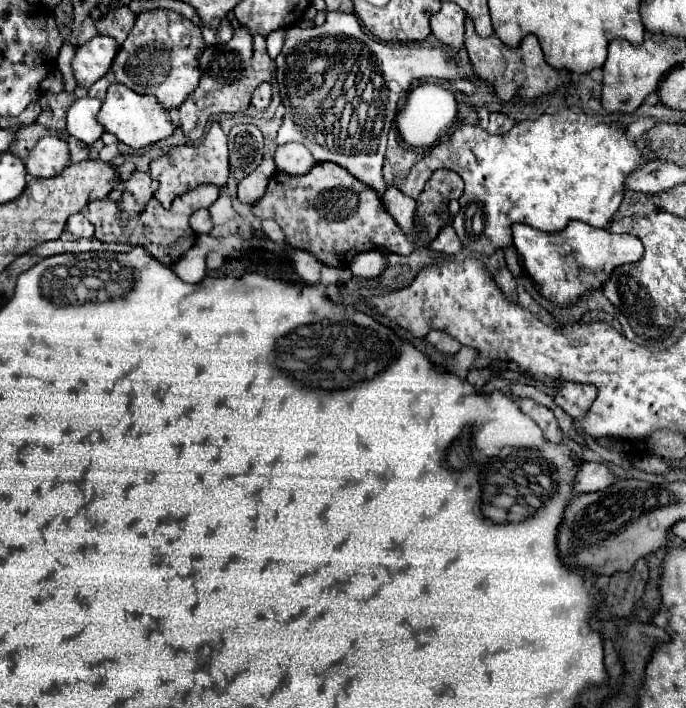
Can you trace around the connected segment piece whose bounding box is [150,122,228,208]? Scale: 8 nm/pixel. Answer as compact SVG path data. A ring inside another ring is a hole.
M214 122L198 146L176 146L168 154L152 160L150 174L154 180L160 182L160 188L156 190L154 196L160 200L164 208L168 208L176 196L200 184L224 186L228 180L228 142L226 142L226 134L222 126Z

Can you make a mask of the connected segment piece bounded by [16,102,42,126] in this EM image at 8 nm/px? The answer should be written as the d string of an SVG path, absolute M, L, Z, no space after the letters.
M32 102L20 116L16 116L16 118L20 118L22 120L22 116L26 116L24 120L26 120L26 126L30 126L30 124L34 124L36 122L36 118L40 116L40 112L42 112L42 106L38 104L38 102Z

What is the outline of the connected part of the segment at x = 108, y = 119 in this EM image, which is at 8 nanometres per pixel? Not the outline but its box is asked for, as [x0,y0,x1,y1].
[96,82,174,150]

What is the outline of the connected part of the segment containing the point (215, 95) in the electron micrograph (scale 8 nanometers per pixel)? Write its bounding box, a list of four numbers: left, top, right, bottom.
[178,28,270,140]

